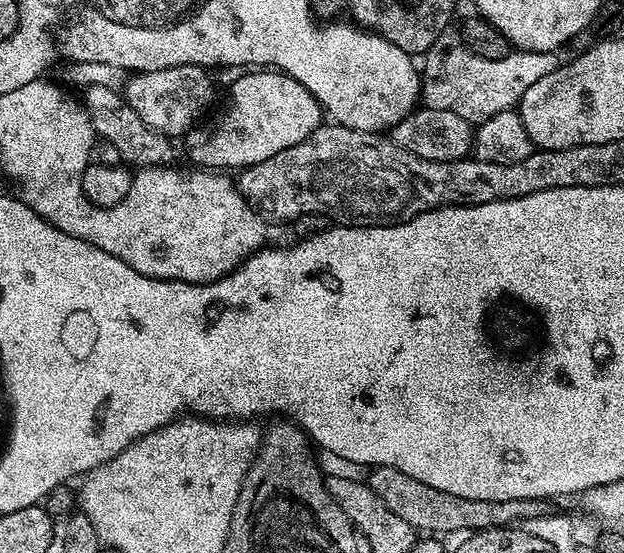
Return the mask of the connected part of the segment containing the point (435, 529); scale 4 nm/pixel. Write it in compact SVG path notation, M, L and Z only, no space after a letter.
M373 466L367 471L366 481L382 500L394 516L402 516L406 524L410 524L412 529L417 532L423 532L428 536L447 536L450 532L460 530L502 530L515 524L522 524L534 516L546 516L550 513L550 502L547 498L523 498L522 500L470 500L466 496L453 496L450 492L442 492L438 488L430 488L430 484L422 484L414 480L414 476L406 476L406 472L398 472L398 468L386 468L385 466Z

